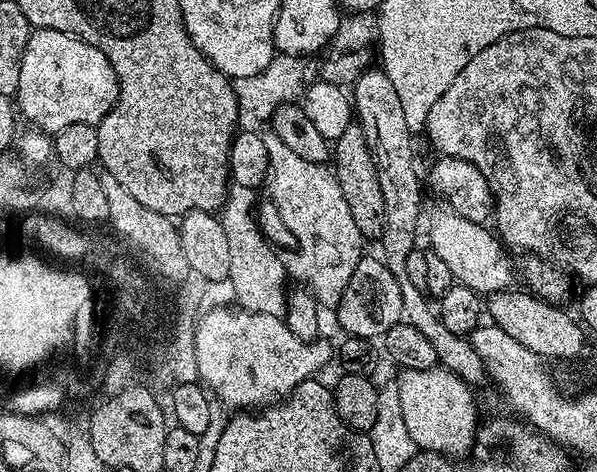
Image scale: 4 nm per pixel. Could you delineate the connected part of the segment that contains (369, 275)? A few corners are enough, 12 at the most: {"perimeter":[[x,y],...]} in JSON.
{"perimeter":[[362,257],[334,314],[345,336],[376,341],[401,322],[383,258]]}

